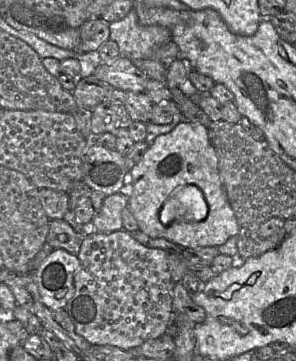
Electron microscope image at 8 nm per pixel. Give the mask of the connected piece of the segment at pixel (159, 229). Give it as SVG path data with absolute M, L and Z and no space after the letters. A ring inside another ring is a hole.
M182 121L172 131L157 136L142 159L128 172L128 176L132 184L128 207L137 220L139 229L149 237L166 239L181 248L195 248L218 247L230 237L238 235L240 226L221 180L218 155L211 143L207 126L200 123ZM187 185L195 185L203 192L209 208L208 215L204 220L185 218L184 216L174 220L166 218L166 214L163 212L165 202Z

